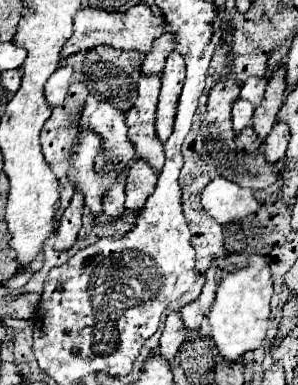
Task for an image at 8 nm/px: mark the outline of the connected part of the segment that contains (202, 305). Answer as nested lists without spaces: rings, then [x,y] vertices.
[[[210,267],[210,269],[208,269],[208,275],[206,275],[206,285],[204,285],[200,297],[198,297],[194,303],[184,305],[182,311],[180,311],[182,321],[184,321],[184,327],[186,327],[188,333],[194,333],[194,331],[200,329],[200,323],[202,323],[202,319],[206,317],[206,313],[208,313],[212,301],[214,301],[214,293],[216,293],[214,273],[216,273],[216,269]]]

